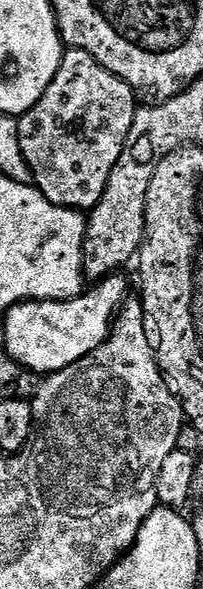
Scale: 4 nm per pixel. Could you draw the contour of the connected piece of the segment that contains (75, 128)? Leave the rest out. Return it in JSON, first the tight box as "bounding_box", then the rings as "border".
{"bounding_box":[18,50,136,212],"border":[[[67,50],[44,97],[40,97],[40,101],[36,101],[36,105],[18,119],[20,149],[31,167],[33,186],[57,207],[89,212],[100,201],[108,185],[108,177],[116,161],[120,161],[120,153],[132,129],[135,110],[136,96],[123,79],[108,73],[108,69],[104,69],[104,65],[97,63],[88,52]]]}

